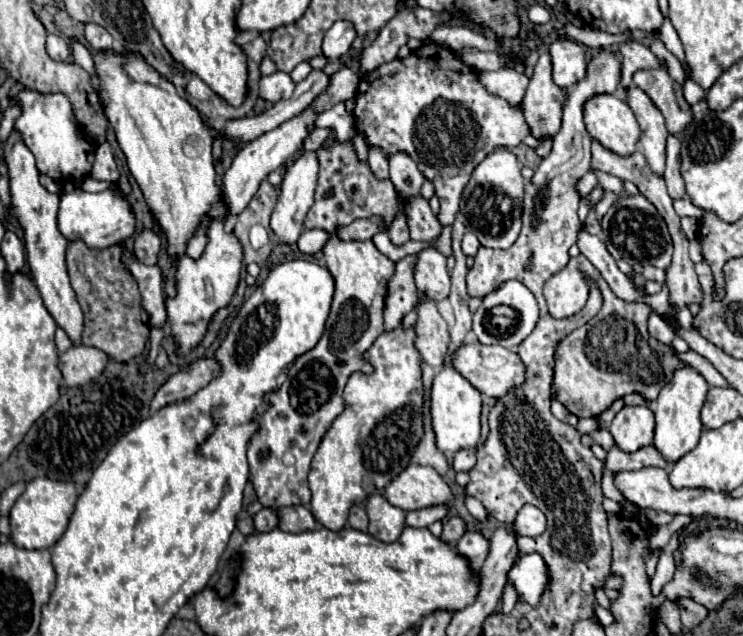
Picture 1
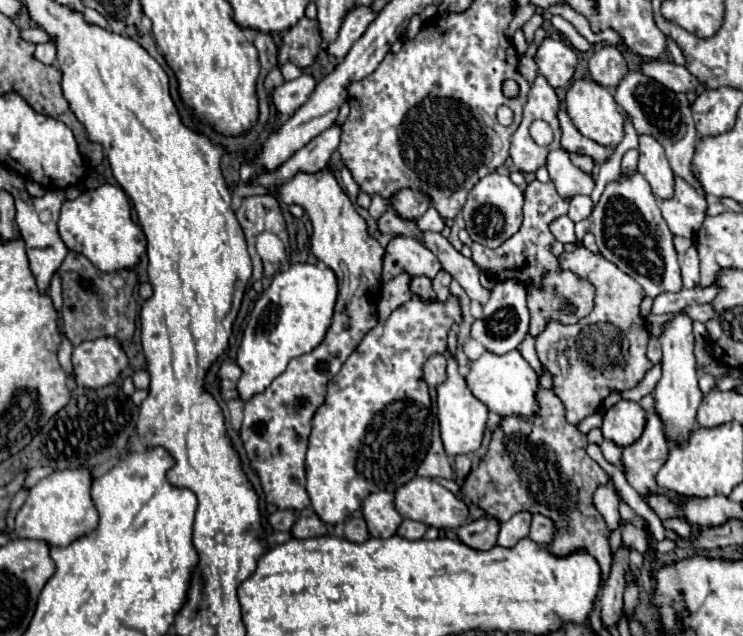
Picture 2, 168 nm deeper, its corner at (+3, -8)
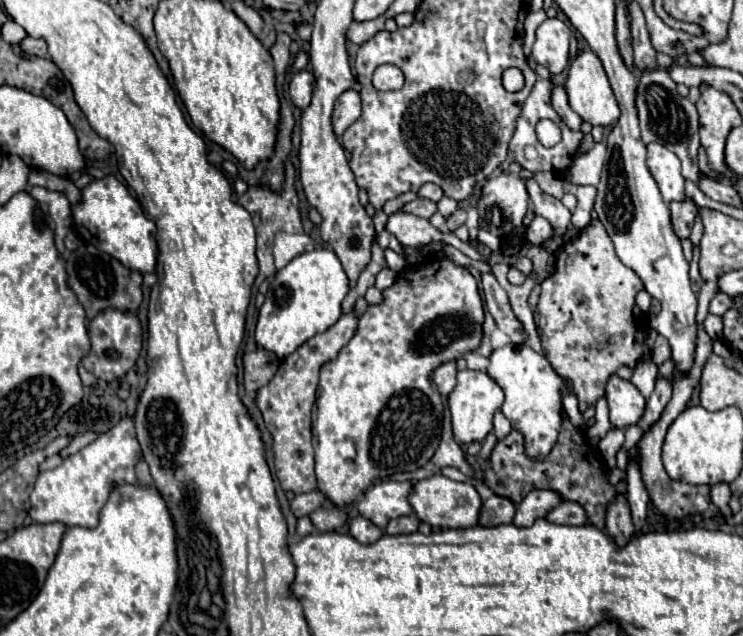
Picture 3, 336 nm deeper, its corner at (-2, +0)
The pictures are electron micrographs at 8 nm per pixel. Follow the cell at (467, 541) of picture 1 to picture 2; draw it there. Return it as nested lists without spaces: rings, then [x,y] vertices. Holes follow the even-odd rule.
[[[479,518],[471,524],[463,524],[457,534],[463,544],[469,544],[469,548],[481,548],[481,552],[487,552],[495,546],[499,532],[499,522],[493,518]]]

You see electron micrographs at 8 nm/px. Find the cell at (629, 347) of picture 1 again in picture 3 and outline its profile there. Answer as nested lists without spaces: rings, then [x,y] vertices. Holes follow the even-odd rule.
[[[592,220],[580,230],[576,238],[560,248],[560,254],[554,262],[554,272],[546,280],[542,280],[540,288],[542,294],[534,310],[534,322],[544,354],[550,360],[552,368],[572,384],[580,412],[584,412],[588,406],[594,406],[600,396],[604,396],[604,386],[608,378],[620,366],[634,368],[642,358],[642,344],[648,330],[648,320],[644,312],[638,312],[634,298],[640,290],[644,290],[644,284],[632,268],[624,266],[618,260],[612,240],[606,234],[602,222]]]

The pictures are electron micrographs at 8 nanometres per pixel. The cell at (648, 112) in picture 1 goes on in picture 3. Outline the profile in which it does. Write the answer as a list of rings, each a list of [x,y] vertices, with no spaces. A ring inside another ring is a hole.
[[[648,144],[646,166],[656,180],[664,202],[684,200],[684,176],[680,174],[680,160],[674,152],[666,150],[662,144]]]

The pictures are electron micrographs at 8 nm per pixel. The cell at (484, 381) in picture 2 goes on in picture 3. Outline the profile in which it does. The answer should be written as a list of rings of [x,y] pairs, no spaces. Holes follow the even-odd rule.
[[[508,344],[504,348],[498,348],[492,352],[490,356],[490,368],[488,368],[488,374],[498,382],[498,386],[504,390],[504,406],[502,406],[502,414],[512,422],[512,428],[522,432],[522,438],[524,438],[524,444],[526,444],[526,456],[530,456],[532,460],[542,460],[550,454],[552,446],[556,444],[556,438],[558,438],[558,432],[560,432],[560,426],[562,426],[562,398],[566,394],[572,392],[572,386],[566,378],[558,376],[554,372],[554,368],[550,366],[550,362],[546,360],[544,354],[538,354],[534,352],[530,346],[526,344]]]

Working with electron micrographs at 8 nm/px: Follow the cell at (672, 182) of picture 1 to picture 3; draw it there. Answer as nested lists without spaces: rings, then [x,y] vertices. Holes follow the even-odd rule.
[[[692,200],[684,202],[672,202],[670,204],[670,216],[672,216],[672,228],[680,240],[690,236],[690,228],[694,224],[696,216],[696,206]]]

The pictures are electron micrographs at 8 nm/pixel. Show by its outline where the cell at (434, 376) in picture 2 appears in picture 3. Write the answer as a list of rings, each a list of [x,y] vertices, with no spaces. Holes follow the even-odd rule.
[[[446,362],[446,364],[442,364],[440,368],[436,368],[436,372],[434,372],[434,376],[432,376],[438,392],[440,392],[444,398],[448,398],[450,392],[454,390],[456,372],[458,372],[458,370],[456,370],[456,362]]]

